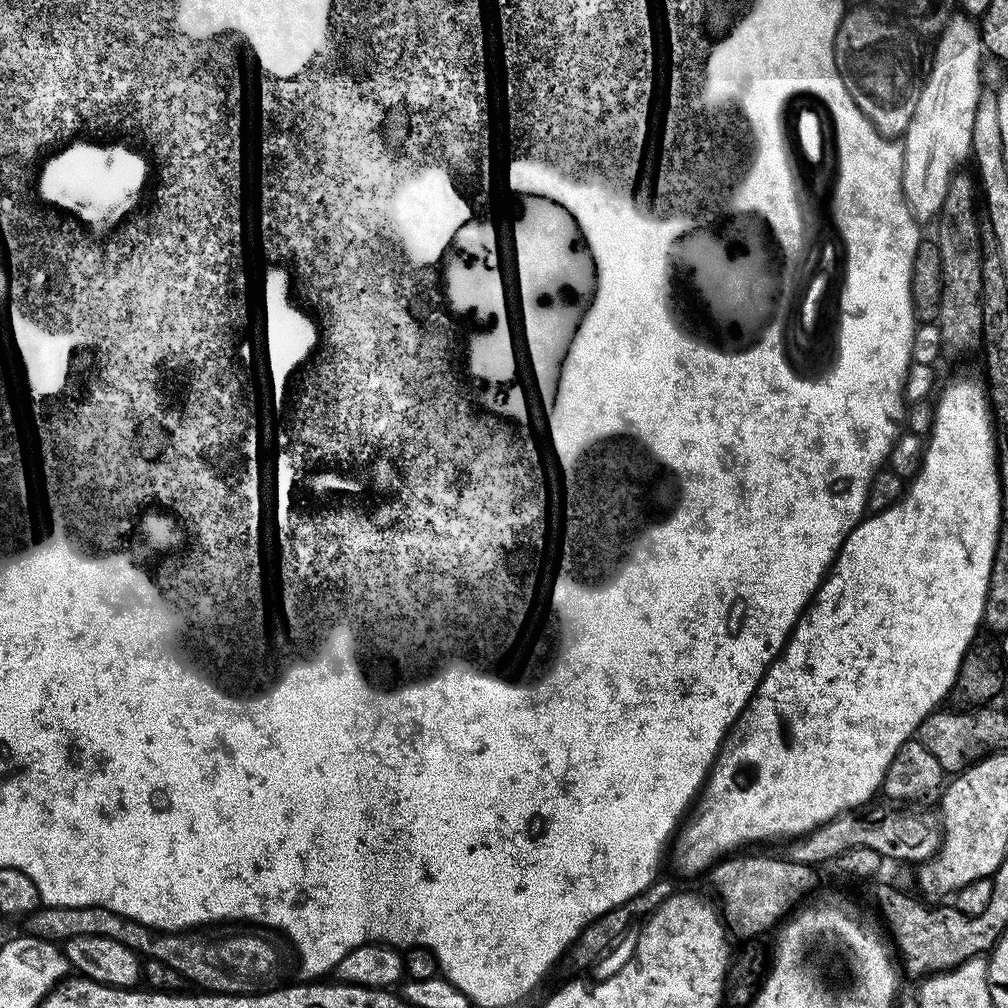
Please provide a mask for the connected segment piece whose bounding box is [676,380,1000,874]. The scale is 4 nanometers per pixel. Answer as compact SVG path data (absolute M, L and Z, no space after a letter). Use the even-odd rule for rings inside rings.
M952 380L940 392L940 397L936 400L936 413L932 416L932 433L928 436L928 444L923 445L922 459L919 461L916 469L916 475L911 477L910 483L905 487L904 495L900 497L900 501L892 508L887 508L885 512L877 512L869 515L867 518L861 519L860 523L853 528L852 533L844 539L844 545L836 553L832 566L828 570L827 576L820 581L820 587L816 589L816 595L808 602L807 608L800 613L796 619L796 624L792 628L792 633L788 636L788 641L784 643L784 651L772 661L772 665L765 672L764 677L760 680L760 685L756 687L756 693L752 699L748 701L744 711L740 713L736 723L733 724L731 732L724 738L724 743L720 747L716 758L712 764L711 771L707 775L707 781L703 785L702 791L698 796L698 803L695 805L696 816L689 815L683 821L682 827L679 829L678 838L680 836L680 845L676 848L676 864L684 872L701 872L707 873L712 865L717 863L718 858L725 854L735 853L743 844L756 844L759 840L784 840L789 838L799 838L807 836L809 832L816 829L819 824L830 822L835 816L841 816L844 812L850 812L853 808L861 808L862 805L869 803L873 799L875 792L881 791L884 775L890 766L890 762L894 758L894 754L898 754L898 750L907 740L913 739L914 733L920 727L921 722L928 715L937 711L940 699L947 697L952 691L952 683L958 674L958 666L962 662L962 658L966 654L966 650L972 644L972 641L977 639L978 632L976 627L981 627L984 618L984 603L988 601L988 587L990 586L990 574L994 566L994 558L996 557L996 547L998 546L998 538L1000 537L1000 466L998 463L998 433L994 427L992 419L992 405L988 403L988 394L983 383L980 384L976 380Z

